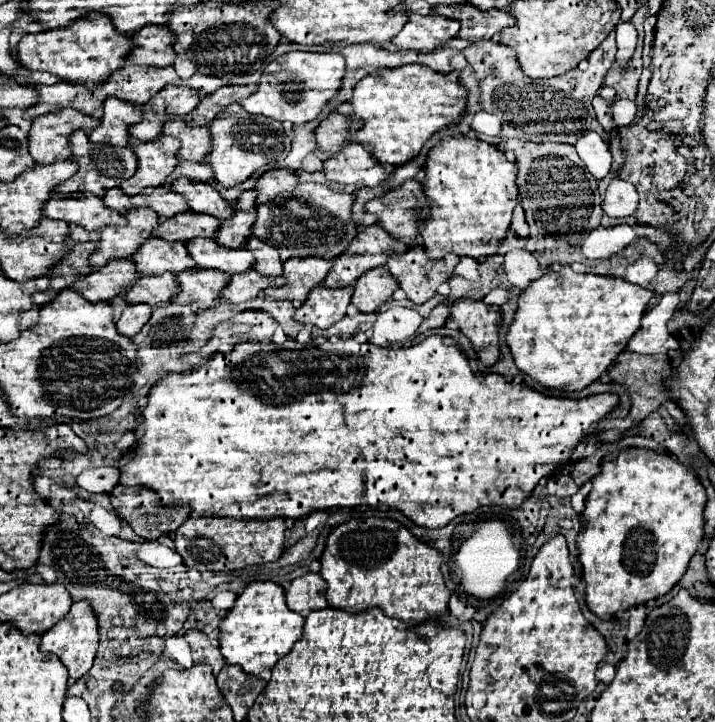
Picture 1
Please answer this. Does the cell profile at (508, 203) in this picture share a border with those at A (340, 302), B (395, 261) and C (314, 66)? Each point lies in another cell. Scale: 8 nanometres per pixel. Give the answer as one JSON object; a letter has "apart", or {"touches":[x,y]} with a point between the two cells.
{"A":"apart","B":{"touches":[440,257]},"C":"apart"}

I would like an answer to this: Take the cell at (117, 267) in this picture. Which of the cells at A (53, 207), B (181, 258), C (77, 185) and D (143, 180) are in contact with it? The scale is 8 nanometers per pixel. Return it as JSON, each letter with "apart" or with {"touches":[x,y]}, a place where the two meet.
{"A":"apart","B":{"touches":[135,266]},"C":"apart","D":"apart"}

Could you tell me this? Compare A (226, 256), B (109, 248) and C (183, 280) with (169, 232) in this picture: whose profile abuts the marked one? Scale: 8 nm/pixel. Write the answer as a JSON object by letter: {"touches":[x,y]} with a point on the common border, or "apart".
{"A":{"touches":[199,236]},"B":{"touches":[153,228]},"C":"apart"}

